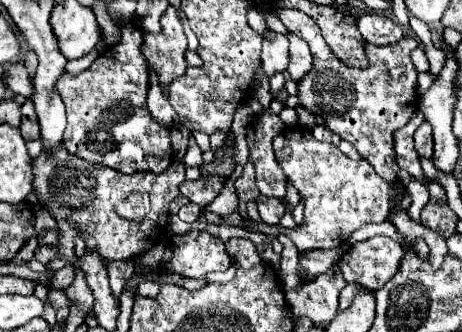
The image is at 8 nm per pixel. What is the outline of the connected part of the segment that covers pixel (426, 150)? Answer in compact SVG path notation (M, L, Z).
M424 121L414 133L414 143L416 143L418 155L428 159L432 157L432 127L428 127L428 121Z

